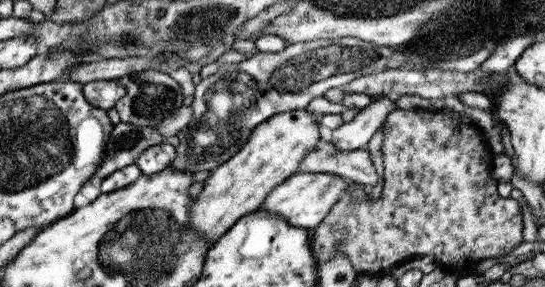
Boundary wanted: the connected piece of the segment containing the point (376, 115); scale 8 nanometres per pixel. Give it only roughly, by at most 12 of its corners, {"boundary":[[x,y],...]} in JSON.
{"boundary":[[375,98],[331,133],[341,151],[367,147],[396,99]]}

